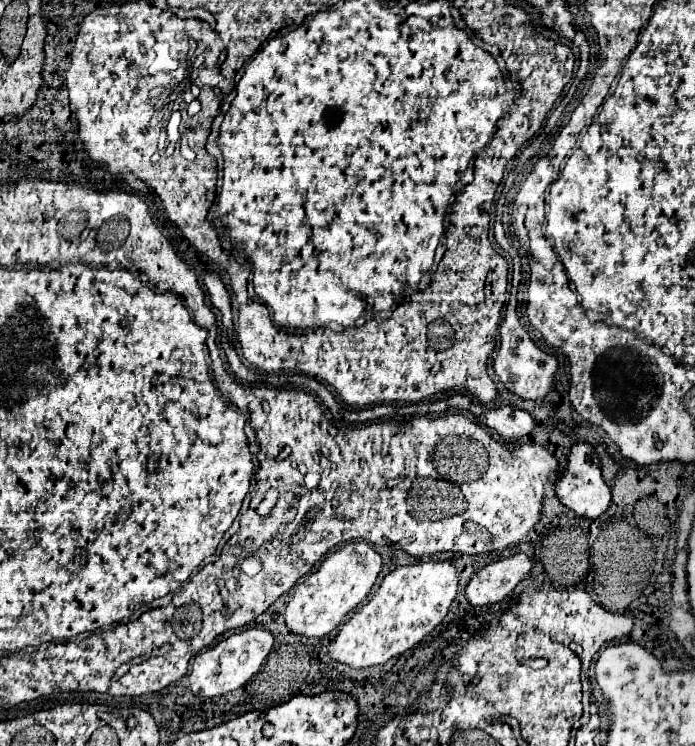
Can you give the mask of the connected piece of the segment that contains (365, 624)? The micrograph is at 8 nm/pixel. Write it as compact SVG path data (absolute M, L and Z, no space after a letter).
M447 560L395 568L383 578L371 600L341 626L331 644L331 658L351 668L369 668L403 654L445 618L457 596L457 588L457 570Z

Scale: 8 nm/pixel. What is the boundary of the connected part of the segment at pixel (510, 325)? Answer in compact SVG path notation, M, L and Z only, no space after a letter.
M507 306L503 324L499 328L499 336L501 336L501 346L497 350L495 362L493 362L493 370L499 376L499 380L505 384L507 390L511 390L513 394L527 398L527 400L541 400L549 394L549 390L553 388L553 378L559 370L559 360L553 354L547 354L543 350L539 350L535 346L535 342L527 336L525 328L521 326L517 314L515 314L515 306Z

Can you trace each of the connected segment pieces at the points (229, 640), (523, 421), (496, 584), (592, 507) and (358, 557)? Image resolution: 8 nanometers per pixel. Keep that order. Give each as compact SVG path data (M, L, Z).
M257 628L243 630L243 632L227 636L225 640L217 642L215 646L203 650L193 660L191 674L189 674L191 692L195 696L213 698L213 696L227 694L227 692L233 692L233 690L241 688L249 678L253 678L259 672L259 668L271 652L271 648L273 648L271 632L257 632Z
M471 402L471 412L483 420L485 426L497 430L505 442L515 442L523 436L529 436L535 428L535 420L527 410L503 406L497 410L487 410L481 404Z
M515 554L511 558L493 562L473 574L469 586L465 588L467 600L473 606L485 606L503 600L513 592L513 588L531 574L533 562L525 554Z
M577 442L571 452L569 452L569 466L563 472L563 476L557 482L557 496L559 500L573 510L577 516L591 518L591 516L601 516L609 506L611 506L611 488L601 476L601 460L597 458L595 450L587 442Z
M349 542L331 552L319 568L295 584L295 594L285 610L285 624L293 634L325 636L357 608L371 592L382 568L382 558L367 542Z

